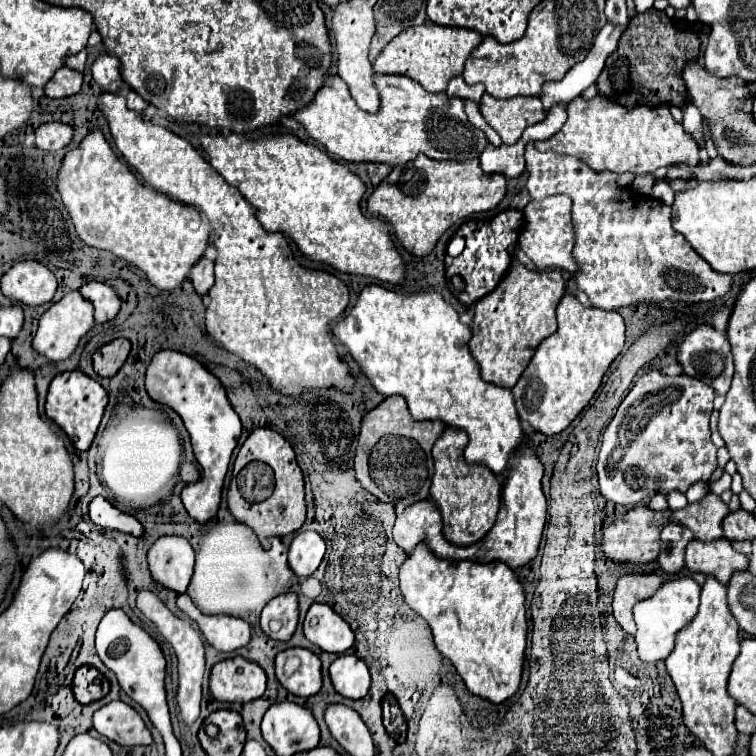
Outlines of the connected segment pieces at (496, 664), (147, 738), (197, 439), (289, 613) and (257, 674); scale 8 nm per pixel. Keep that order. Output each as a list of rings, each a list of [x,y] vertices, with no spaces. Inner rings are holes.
[[[420,542],[412,554],[400,566],[400,592],[406,604],[418,612],[430,626],[434,634],[436,648],[456,666],[460,678],[466,682],[468,690],[482,696],[494,704],[510,698],[522,678],[524,650],[526,650],[526,598],[522,582],[516,572],[502,562],[472,562],[472,560],[446,560],[438,558],[426,542]]]
[[[120,700],[96,710],[92,722],[98,734],[120,746],[144,746],[152,742],[152,734],[140,714]]]
[[[160,350],[158,354],[154,354],[154,358],[146,370],[146,390],[152,400],[156,400],[164,406],[170,406],[184,420],[184,426],[192,440],[194,458],[200,464],[198,466],[200,478],[198,478],[198,482],[184,486],[182,502],[184,502],[188,514],[196,522],[204,524],[218,510],[230,456],[232,456],[232,452],[238,444],[240,432],[242,432],[240,418],[234,412],[220,380],[210,370],[206,370],[198,360],[194,360],[182,352],[176,352],[176,350]]]
[[[286,592],[286,594],[272,598],[272,602],[268,602],[268,606],[264,606],[262,616],[260,616],[262,630],[268,636],[272,636],[276,640],[284,640],[284,642],[290,640],[290,636],[294,634],[296,624],[298,624],[298,596],[294,592]],[[270,620],[280,620],[282,628],[278,632],[272,632],[268,628]]]
[[[242,656],[216,662],[210,672],[210,694],[220,702],[252,702],[266,690],[266,674]]]

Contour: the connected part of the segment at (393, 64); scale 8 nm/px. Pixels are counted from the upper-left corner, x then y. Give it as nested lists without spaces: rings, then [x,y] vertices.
[[[424,22],[420,26],[410,26],[402,30],[374,60],[372,68],[380,74],[404,74],[420,82],[428,92],[444,92],[452,76],[462,74],[464,60],[482,42],[482,34],[464,28],[448,28],[434,22]]]

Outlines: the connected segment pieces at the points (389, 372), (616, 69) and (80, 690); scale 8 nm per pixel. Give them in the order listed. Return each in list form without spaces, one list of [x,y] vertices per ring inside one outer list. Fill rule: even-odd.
[[[368,284],[360,292],[348,316],[340,320],[332,332],[348,348],[362,374],[380,394],[404,396],[414,420],[442,420],[448,426],[466,430],[470,436],[470,442],[464,450],[466,462],[484,464],[492,468],[494,474],[504,474],[510,452],[520,446],[524,436],[520,418],[512,404],[512,392],[480,378],[478,362],[472,358],[468,348],[468,340],[472,336],[470,328],[460,322],[458,312],[450,304],[446,304],[432,286],[414,294],[400,294],[380,284]]]
[[[646,10],[634,16],[624,30],[616,52],[608,56],[608,62],[596,80],[596,86],[602,96],[612,98],[624,106],[636,104],[674,104],[682,106],[686,94],[684,80],[680,78],[680,70],[684,62],[694,60],[698,56],[700,40],[690,30],[680,30],[676,24],[660,10]]]
[[[80,666],[74,674],[72,692],[80,704],[90,704],[100,700],[110,690],[108,680],[94,666]]]

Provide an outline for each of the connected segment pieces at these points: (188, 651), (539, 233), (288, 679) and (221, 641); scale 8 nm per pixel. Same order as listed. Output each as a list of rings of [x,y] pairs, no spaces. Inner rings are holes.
[[[140,592],[138,594],[138,610],[156,624],[158,632],[172,644],[176,656],[178,656],[178,694],[176,694],[176,702],[180,706],[180,714],[186,726],[192,726],[200,714],[200,700],[202,700],[202,676],[204,676],[204,642],[200,638],[200,632],[194,630],[188,622],[180,620],[178,616],[174,616],[164,602],[154,594],[154,592]]]
[[[548,196],[544,200],[530,200],[524,214],[524,226],[518,236],[518,248],[536,264],[540,270],[576,270],[572,262],[572,242],[574,242],[574,228],[572,228],[572,200],[568,196]]]
[[[288,648],[278,652],[276,656],[276,678],[288,692],[296,696],[312,696],[322,686],[322,666],[314,652],[306,648]],[[290,656],[300,658],[300,666],[296,672],[286,674],[284,664]]]
[[[188,594],[178,596],[178,608],[192,618],[210,646],[222,652],[232,652],[250,642],[250,624],[242,618],[232,618],[226,614],[204,614],[200,612]]]

